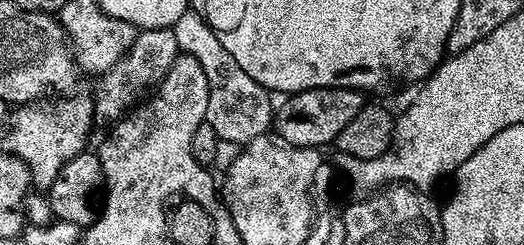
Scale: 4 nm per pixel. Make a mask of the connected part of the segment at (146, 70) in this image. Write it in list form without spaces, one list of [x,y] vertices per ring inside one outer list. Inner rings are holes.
[[[159,27],[149,31],[140,31],[137,34],[134,45],[127,53],[112,66],[111,71],[105,71],[99,76],[96,83],[96,95],[94,94],[94,115],[97,120],[109,119],[115,121],[125,118],[131,112],[132,108],[137,106],[166,77],[170,65],[174,65],[178,48],[175,41],[173,28]]]

